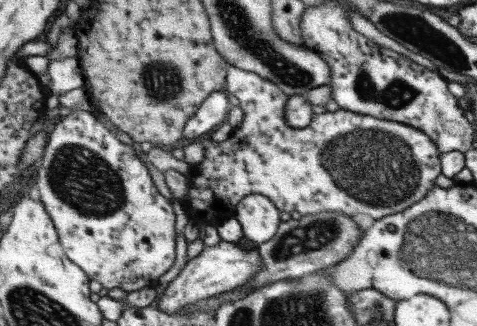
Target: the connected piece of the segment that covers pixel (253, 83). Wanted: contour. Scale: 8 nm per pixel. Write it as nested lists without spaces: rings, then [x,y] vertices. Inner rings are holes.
[[[229,67],[225,89],[239,99],[245,110],[245,120],[244,125],[234,129],[223,142],[216,143],[211,138],[202,141],[205,159],[193,165],[197,170],[189,177],[189,193],[183,201],[186,213],[199,225],[215,226],[221,219],[236,217],[237,205],[253,194],[270,197],[281,211],[297,211],[301,216],[334,211],[351,216],[365,213],[376,220],[416,204],[433,189],[435,177],[442,174],[437,146],[413,126],[339,109],[334,113],[321,113],[309,126],[299,129],[288,125],[286,114],[290,96],[259,73]]]

